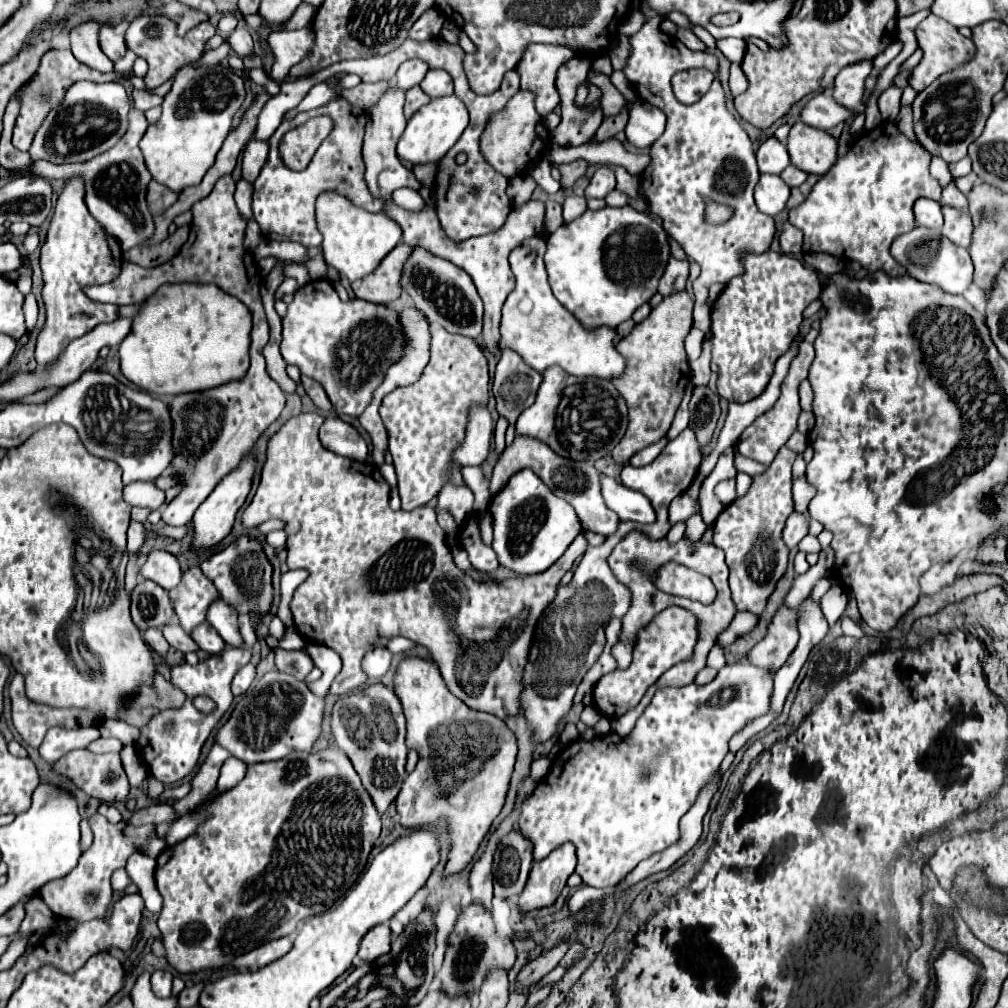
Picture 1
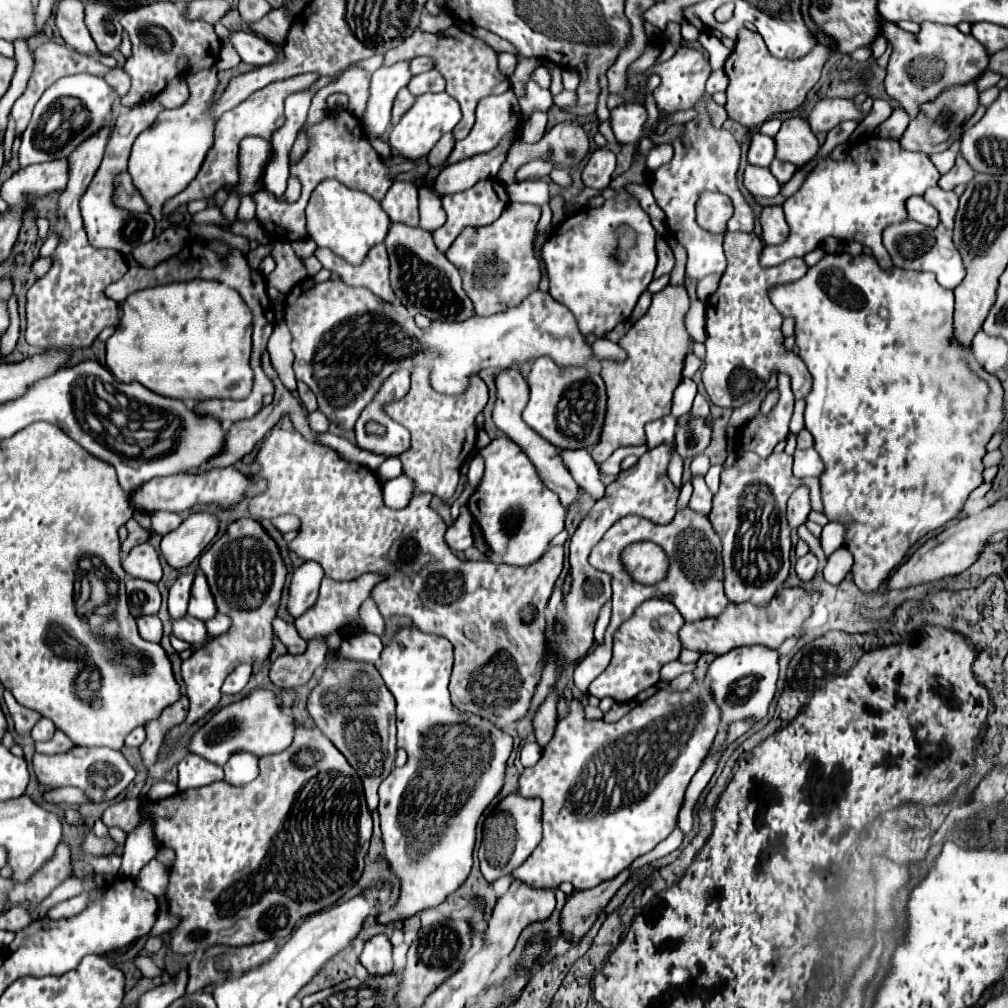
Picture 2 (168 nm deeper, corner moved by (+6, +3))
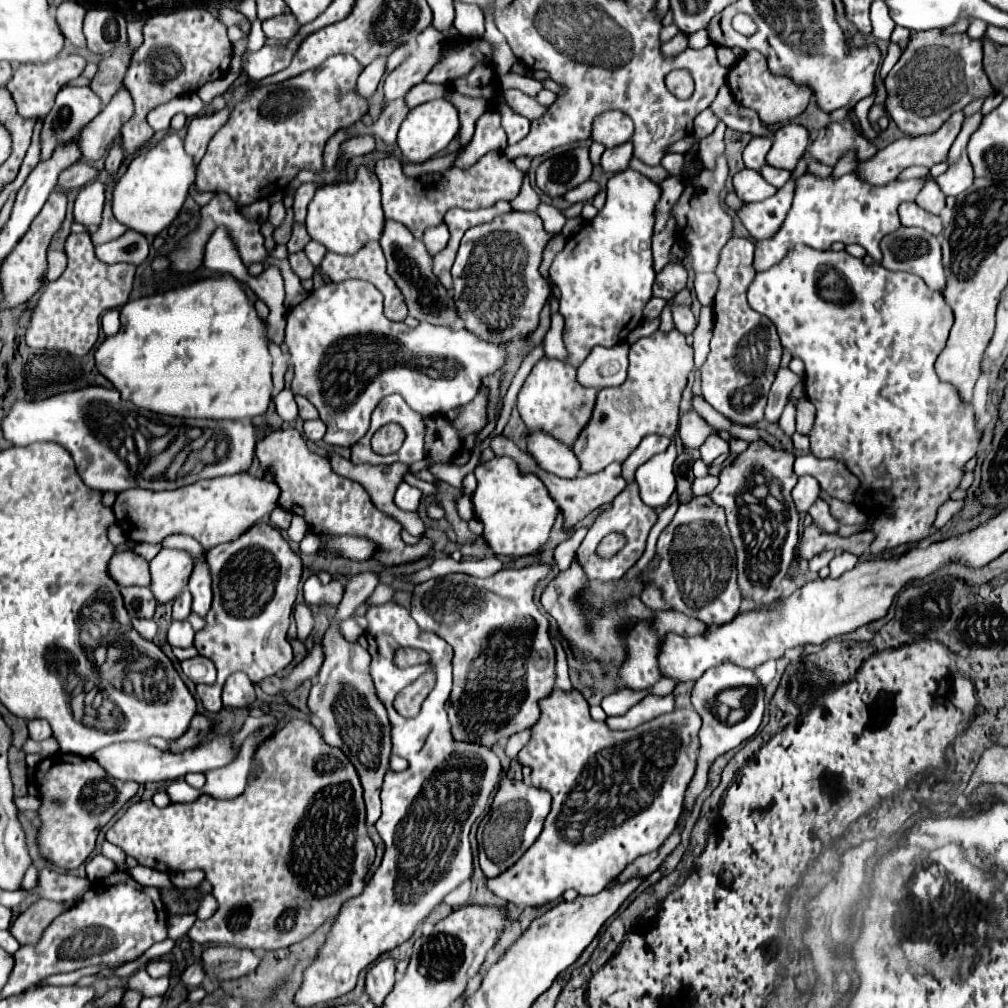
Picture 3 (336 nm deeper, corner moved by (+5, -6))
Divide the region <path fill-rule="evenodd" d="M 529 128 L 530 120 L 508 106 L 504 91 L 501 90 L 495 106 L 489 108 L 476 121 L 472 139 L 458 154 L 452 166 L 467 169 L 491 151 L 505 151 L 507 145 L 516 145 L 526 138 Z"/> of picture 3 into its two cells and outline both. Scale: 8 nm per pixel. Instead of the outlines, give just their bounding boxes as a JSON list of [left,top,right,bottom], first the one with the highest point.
[[494,90,530,145],[452,107,507,168]]

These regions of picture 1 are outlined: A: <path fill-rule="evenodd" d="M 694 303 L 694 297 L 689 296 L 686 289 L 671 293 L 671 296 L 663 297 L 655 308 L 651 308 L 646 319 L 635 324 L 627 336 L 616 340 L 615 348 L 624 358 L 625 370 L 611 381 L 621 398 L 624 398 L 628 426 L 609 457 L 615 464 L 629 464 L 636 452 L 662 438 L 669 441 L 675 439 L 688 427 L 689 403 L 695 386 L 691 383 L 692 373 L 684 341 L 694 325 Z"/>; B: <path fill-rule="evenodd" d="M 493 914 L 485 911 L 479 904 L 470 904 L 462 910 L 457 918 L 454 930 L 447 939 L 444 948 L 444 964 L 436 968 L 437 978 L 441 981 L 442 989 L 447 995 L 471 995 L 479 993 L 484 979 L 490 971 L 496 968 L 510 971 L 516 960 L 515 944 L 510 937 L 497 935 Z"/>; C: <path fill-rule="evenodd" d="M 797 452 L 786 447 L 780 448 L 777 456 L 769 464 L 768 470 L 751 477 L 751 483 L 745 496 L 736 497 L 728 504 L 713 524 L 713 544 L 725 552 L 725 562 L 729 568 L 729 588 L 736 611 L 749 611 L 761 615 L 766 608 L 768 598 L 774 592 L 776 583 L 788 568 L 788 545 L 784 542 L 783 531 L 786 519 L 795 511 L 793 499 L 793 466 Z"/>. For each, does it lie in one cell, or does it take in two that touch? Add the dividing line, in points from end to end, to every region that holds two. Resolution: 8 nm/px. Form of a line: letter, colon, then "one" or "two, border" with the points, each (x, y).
A: two, border (691, 383), (684, 391), (679, 406), (672, 416), (665, 437)
B: one
C: one

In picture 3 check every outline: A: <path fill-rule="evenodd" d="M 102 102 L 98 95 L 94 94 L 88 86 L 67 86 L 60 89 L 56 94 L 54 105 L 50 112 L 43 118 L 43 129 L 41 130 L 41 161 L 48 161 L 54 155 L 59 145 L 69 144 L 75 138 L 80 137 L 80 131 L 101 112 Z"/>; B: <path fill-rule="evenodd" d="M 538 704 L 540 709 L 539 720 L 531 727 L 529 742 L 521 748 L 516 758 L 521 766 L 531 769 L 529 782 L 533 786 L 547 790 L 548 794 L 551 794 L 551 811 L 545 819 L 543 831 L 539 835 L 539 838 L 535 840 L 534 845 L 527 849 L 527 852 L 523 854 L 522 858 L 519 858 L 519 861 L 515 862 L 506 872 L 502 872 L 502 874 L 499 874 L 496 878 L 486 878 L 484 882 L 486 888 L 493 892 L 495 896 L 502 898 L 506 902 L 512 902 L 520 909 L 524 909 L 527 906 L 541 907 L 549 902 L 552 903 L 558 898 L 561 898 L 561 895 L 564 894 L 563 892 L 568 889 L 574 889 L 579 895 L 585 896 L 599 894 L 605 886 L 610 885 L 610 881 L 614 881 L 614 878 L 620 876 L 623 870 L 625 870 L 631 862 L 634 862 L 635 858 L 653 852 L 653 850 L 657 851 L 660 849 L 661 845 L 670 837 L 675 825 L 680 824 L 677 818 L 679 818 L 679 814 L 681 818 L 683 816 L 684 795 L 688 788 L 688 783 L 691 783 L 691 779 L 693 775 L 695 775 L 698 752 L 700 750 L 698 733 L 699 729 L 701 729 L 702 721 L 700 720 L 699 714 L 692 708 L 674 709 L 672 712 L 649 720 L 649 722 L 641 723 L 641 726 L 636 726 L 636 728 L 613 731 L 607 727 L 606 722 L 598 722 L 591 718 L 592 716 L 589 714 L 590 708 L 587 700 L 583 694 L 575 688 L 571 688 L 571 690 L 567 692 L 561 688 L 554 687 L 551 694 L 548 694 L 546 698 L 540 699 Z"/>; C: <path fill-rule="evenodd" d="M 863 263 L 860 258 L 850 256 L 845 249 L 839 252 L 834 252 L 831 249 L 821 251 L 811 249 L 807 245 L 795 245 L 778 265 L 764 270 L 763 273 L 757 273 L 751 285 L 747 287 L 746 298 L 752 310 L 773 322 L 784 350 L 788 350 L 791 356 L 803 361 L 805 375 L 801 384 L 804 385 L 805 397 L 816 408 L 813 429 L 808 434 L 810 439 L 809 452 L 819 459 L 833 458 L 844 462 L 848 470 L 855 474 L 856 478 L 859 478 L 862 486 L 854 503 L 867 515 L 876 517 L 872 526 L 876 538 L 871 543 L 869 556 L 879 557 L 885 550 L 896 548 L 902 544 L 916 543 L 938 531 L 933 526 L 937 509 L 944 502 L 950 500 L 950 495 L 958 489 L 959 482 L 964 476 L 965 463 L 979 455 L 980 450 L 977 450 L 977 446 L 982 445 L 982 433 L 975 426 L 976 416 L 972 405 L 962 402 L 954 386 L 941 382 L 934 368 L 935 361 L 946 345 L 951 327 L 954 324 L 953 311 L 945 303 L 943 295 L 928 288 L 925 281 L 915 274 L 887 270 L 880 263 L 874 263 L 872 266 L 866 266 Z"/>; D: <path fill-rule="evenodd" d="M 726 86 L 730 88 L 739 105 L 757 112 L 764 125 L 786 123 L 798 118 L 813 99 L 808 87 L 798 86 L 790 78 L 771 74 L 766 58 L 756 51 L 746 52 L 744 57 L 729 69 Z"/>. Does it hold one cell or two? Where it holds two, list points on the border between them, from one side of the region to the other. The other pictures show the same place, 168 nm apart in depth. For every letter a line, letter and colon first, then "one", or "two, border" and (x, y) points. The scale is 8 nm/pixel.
A: one
B: one
C: one
D: one

